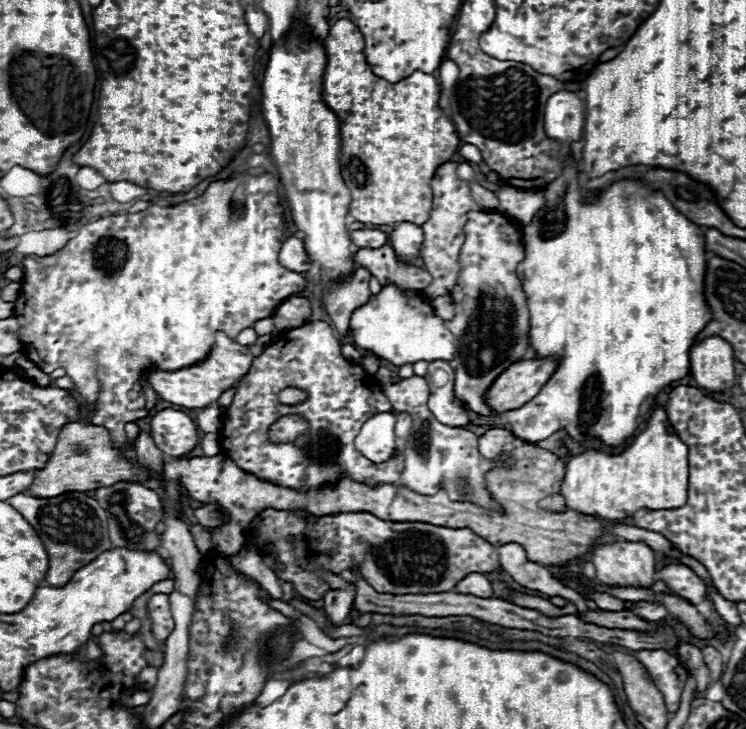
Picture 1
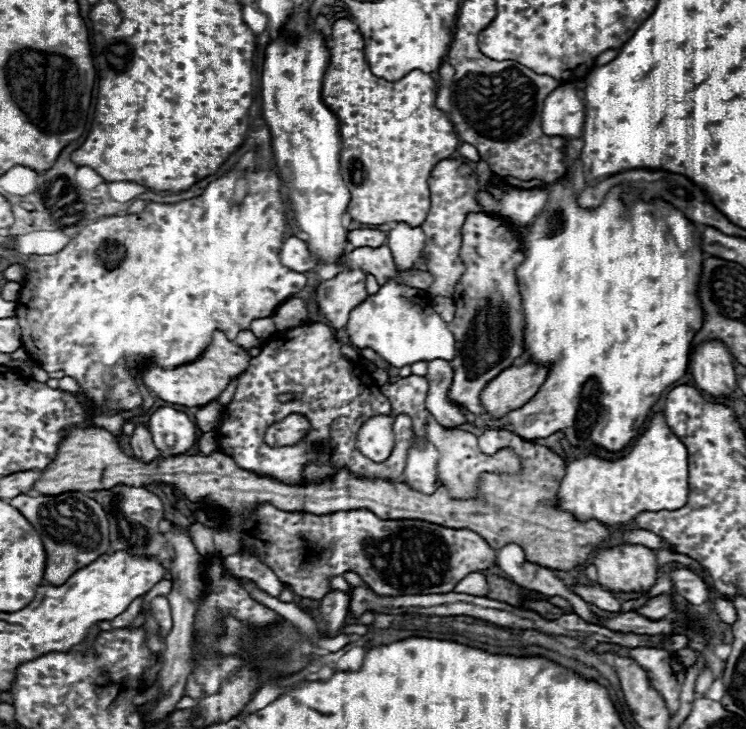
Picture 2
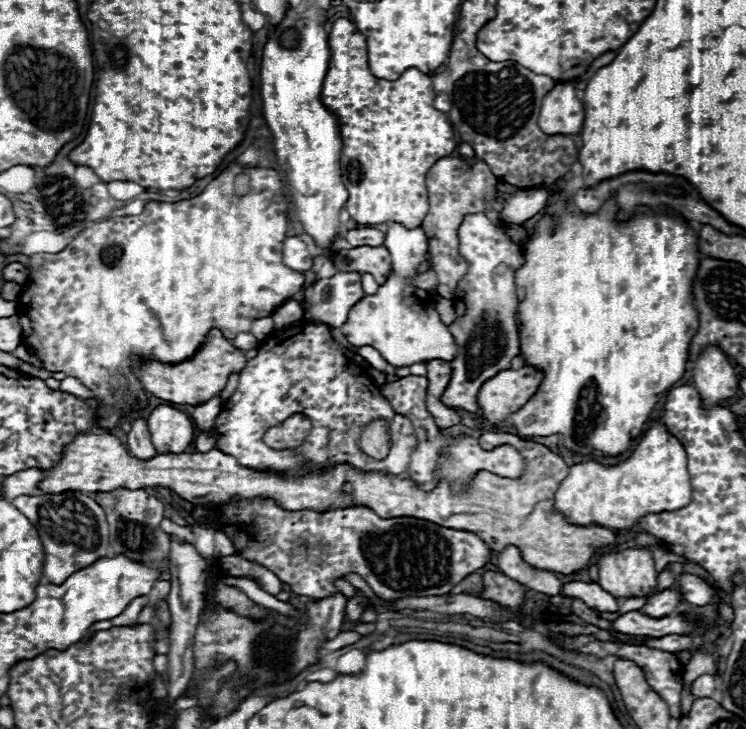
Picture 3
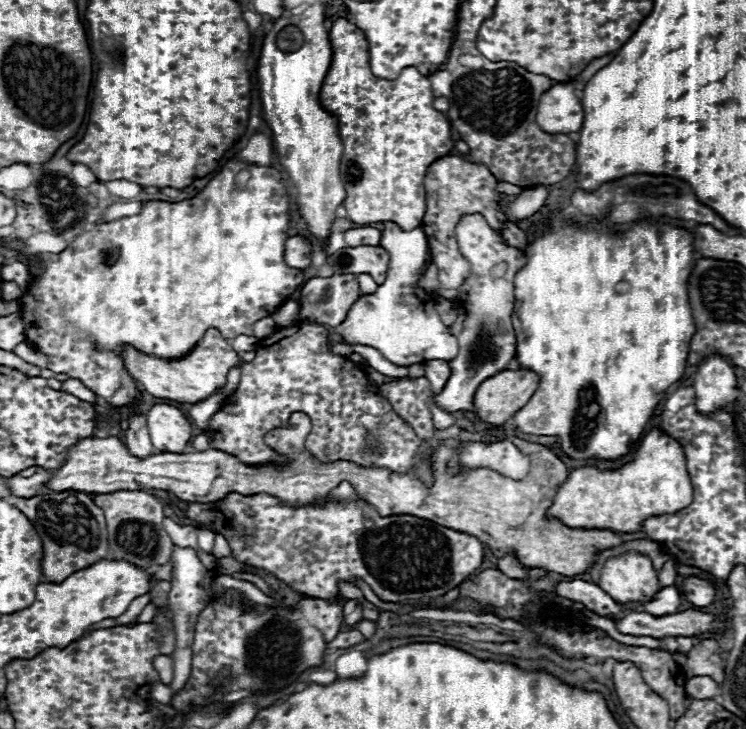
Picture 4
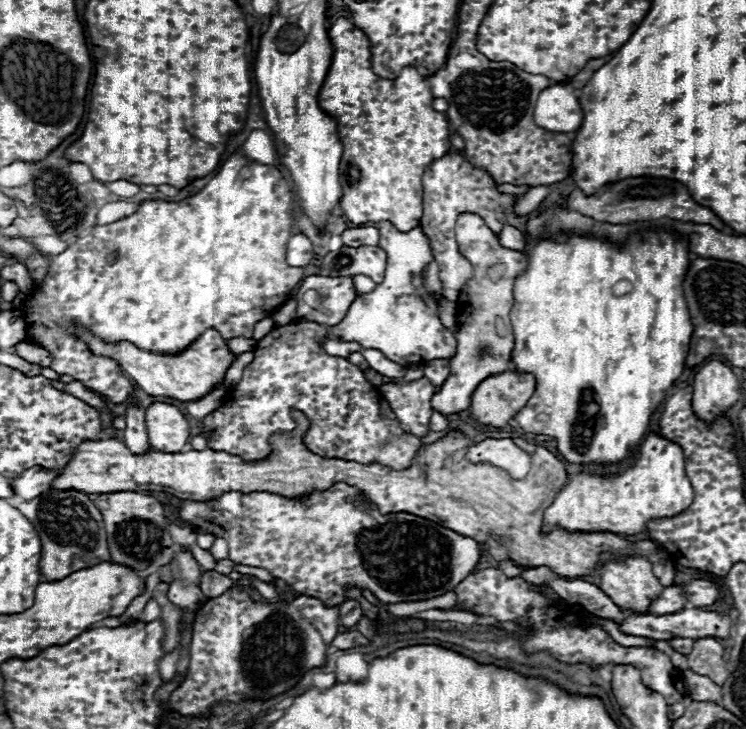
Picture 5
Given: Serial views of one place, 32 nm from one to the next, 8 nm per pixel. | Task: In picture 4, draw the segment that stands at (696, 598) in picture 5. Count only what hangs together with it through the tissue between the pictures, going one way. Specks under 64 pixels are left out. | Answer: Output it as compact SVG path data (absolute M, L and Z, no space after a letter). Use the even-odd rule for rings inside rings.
M686 578L682 584L682 592L684 592L686 600L698 608L710 606L716 596L716 588L710 582L700 580L700 578Z

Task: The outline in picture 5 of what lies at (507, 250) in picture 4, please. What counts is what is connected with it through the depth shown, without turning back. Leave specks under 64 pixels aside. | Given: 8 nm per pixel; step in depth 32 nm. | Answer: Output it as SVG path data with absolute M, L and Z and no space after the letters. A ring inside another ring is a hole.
M460 214L456 220L456 244L460 254L472 264L474 278L466 282L458 296L458 322L452 328L456 336L456 356L450 360L448 380L432 396L430 406L444 416L470 408L474 388L488 376L508 370L510 354L514 348L514 332L510 324L510 310L514 304L512 288L516 276L524 274L528 260L518 250L508 250L498 244L498 236L476 214Z

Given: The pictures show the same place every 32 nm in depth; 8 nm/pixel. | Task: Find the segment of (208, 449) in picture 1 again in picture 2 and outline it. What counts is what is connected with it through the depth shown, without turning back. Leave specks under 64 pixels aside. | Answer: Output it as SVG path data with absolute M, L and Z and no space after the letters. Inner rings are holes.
M204 432L204 434L198 438L198 450L200 450L202 454L210 454L210 452L218 450L216 434L214 434L214 432Z

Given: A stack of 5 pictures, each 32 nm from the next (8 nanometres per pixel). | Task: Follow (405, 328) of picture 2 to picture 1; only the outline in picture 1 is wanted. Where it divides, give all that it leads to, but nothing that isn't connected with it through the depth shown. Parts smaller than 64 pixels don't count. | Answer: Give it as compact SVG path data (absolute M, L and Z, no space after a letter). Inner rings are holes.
M386 284L376 296L370 296L368 304L356 308L350 316L348 334L356 348L372 350L382 360L404 366L420 360L452 360L456 354L456 340L444 326L444 320L436 316L434 308L418 290L402 290L396 284Z

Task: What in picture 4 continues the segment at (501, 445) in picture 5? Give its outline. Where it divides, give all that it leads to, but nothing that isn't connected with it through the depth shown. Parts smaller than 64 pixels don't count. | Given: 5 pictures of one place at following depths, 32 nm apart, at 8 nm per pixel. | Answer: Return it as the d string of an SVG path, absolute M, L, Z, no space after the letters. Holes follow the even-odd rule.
M510 440L492 442L492 444L470 442L462 448L460 462L472 468L488 466L506 476L508 474L526 474L530 468L530 460Z

